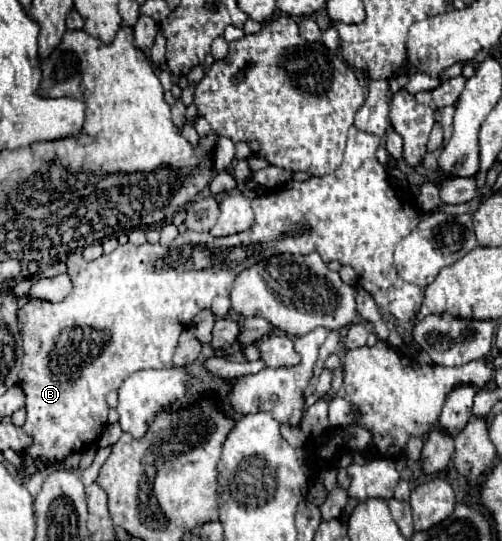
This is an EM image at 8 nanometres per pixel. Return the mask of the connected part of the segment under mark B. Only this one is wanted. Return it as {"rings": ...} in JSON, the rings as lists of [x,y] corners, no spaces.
{"rings":[[[351,127],[347,133],[345,159],[333,173],[309,177],[307,181],[287,181],[285,189],[279,193],[257,195],[251,201],[255,223],[249,231],[229,237],[211,237],[209,233],[185,231],[179,233],[171,245],[125,243],[95,261],[85,261],[81,253],[73,253],[67,261],[73,291],[65,297],[65,301],[51,303],[29,299],[17,311],[25,351],[19,371],[19,385],[27,397],[27,421],[23,429],[33,437],[33,445],[25,451],[25,463],[33,461],[29,457],[53,461],[67,457],[69,453],[83,451],[95,443],[107,425],[107,393],[119,389],[121,383],[139,369],[171,367],[171,357],[183,331],[181,321],[191,321],[199,309],[209,309],[215,295],[229,295],[237,273],[257,261],[263,261],[265,257],[277,253],[309,255],[317,251],[325,263],[339,261],[341,265],[351,265],[359,277],[365,275],[365,289],[383,311],[393,313],[399,321],[413,321],[423,303],[423,289],[399,279],[393,267],[393,249],[417,227],[421,217],[409,197],[403,191],[393,189],[387,171],[377,161],[375,149],[379,143],[381,137]]]}

